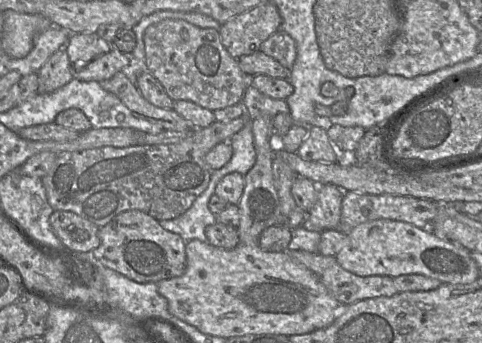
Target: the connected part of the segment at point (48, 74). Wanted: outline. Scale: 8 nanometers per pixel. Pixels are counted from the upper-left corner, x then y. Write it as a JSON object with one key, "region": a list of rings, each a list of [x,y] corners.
{"region":[[[60,48],[51,55],[37,74],[39,94],[54,92],[70,82],[73,76],[66,49]]]}

